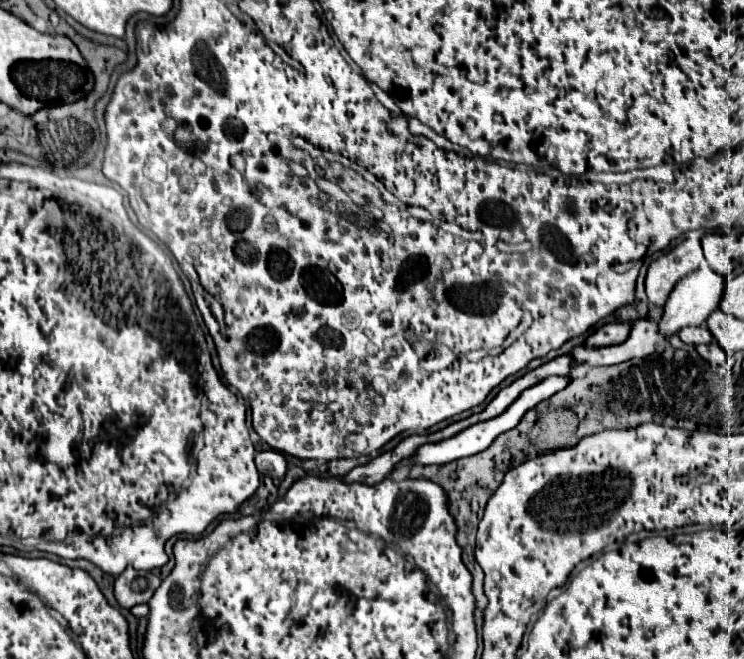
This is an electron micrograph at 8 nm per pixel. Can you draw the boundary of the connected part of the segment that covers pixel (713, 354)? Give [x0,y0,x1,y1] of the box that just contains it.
[696,342,728,366]

